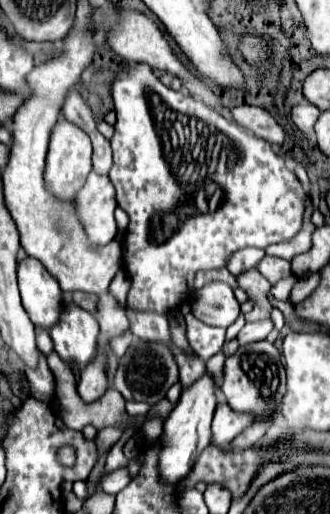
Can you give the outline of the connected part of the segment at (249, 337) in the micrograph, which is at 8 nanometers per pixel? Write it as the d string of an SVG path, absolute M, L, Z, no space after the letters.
M260 320L260 322L250 322L246 324L240 334L238 334L238 342L240 344L250 344L250 342L258 342L258 340L266 340L266 336L270 334L270 330L274 328L272 320Z

